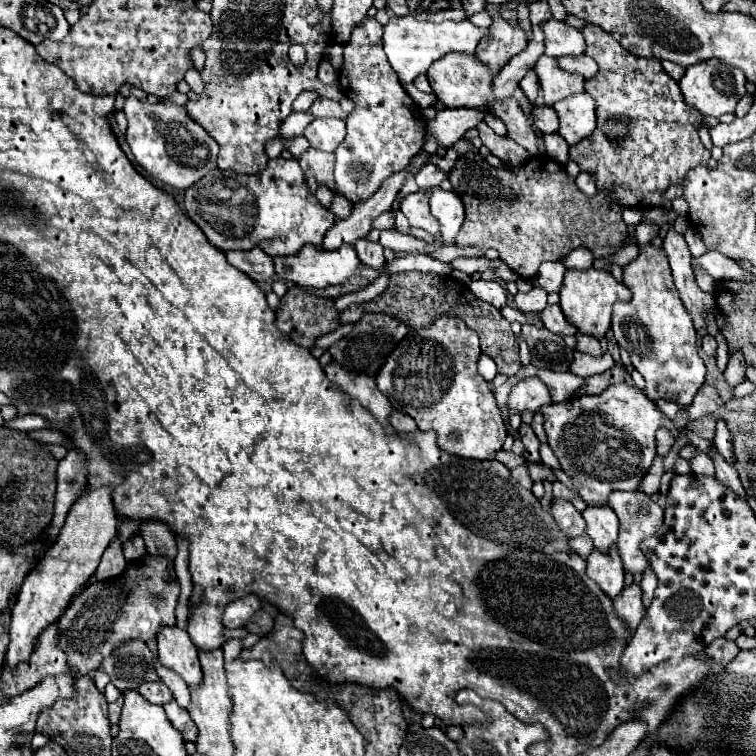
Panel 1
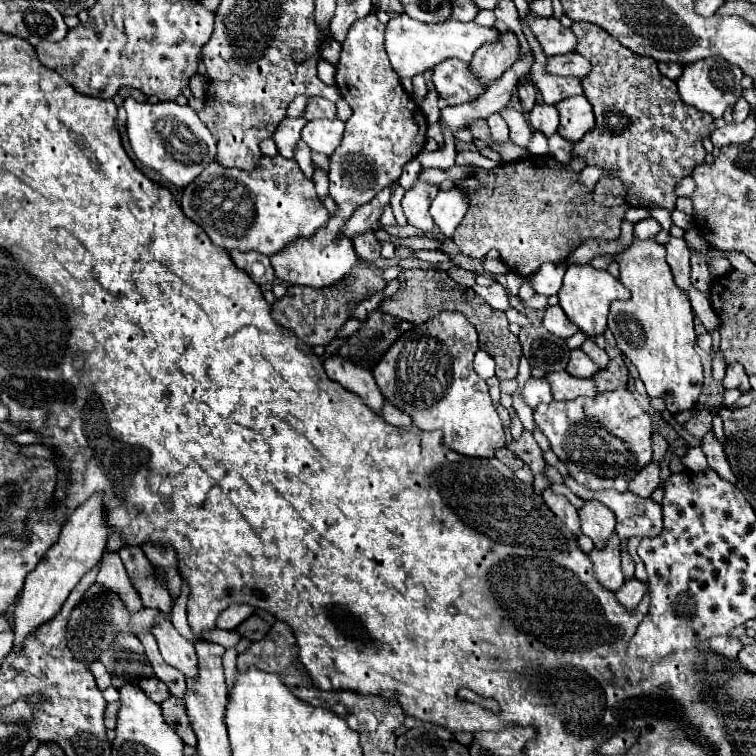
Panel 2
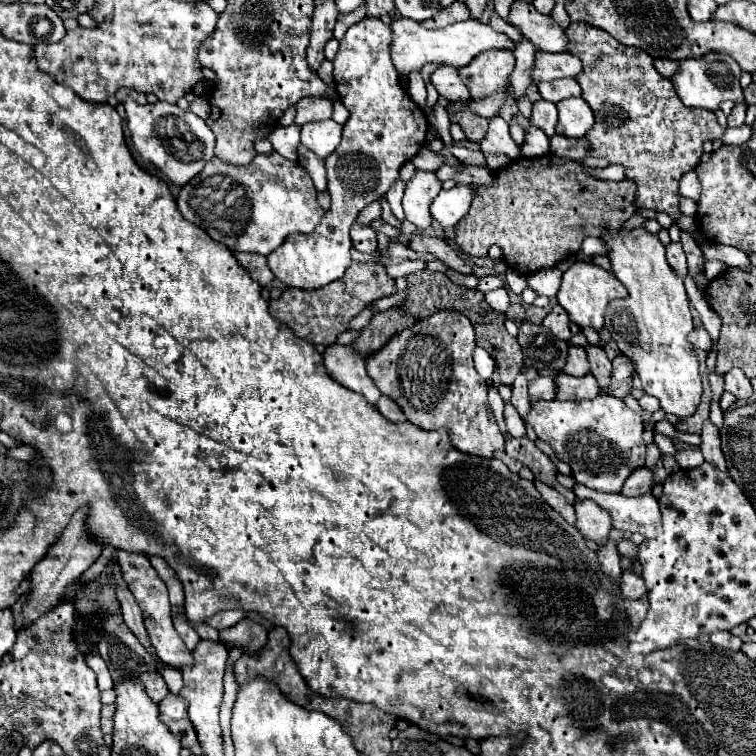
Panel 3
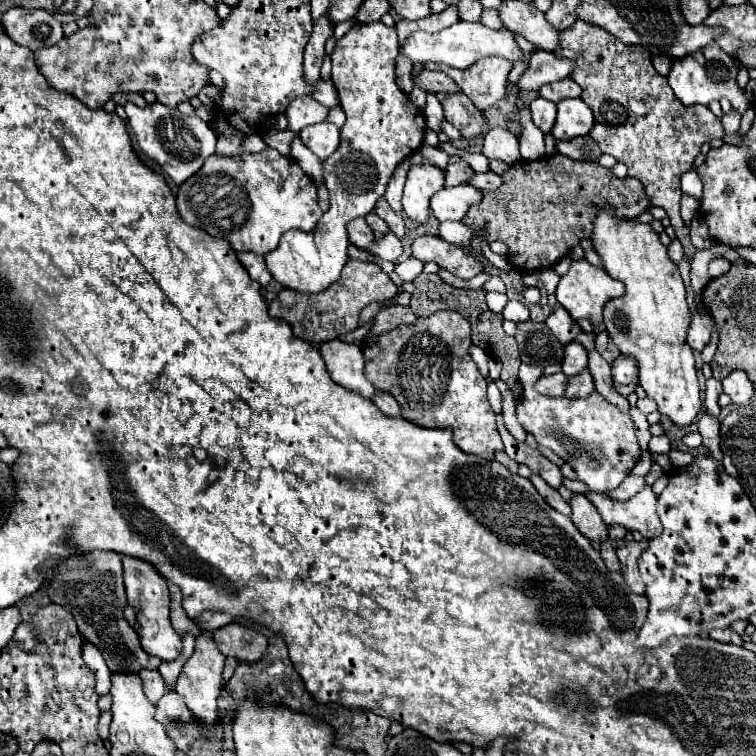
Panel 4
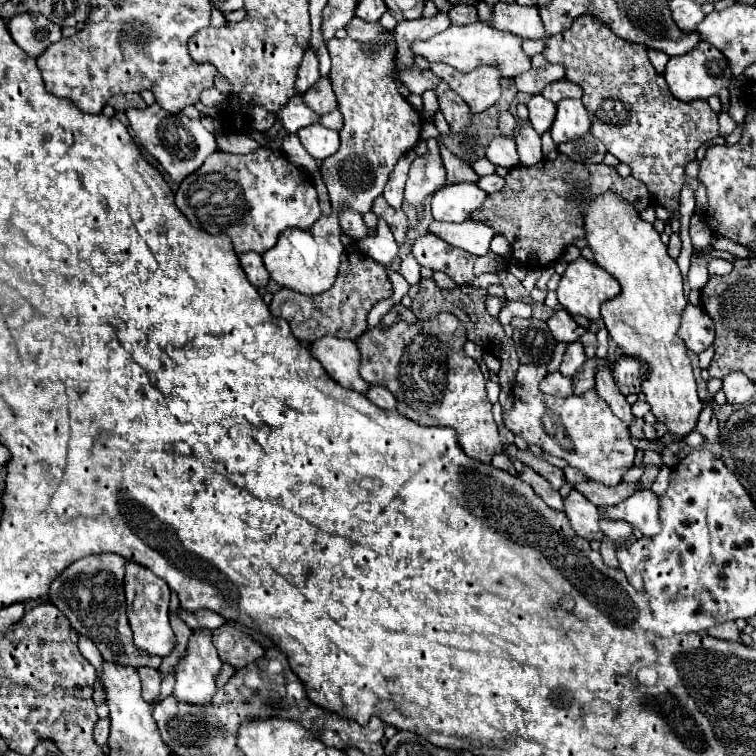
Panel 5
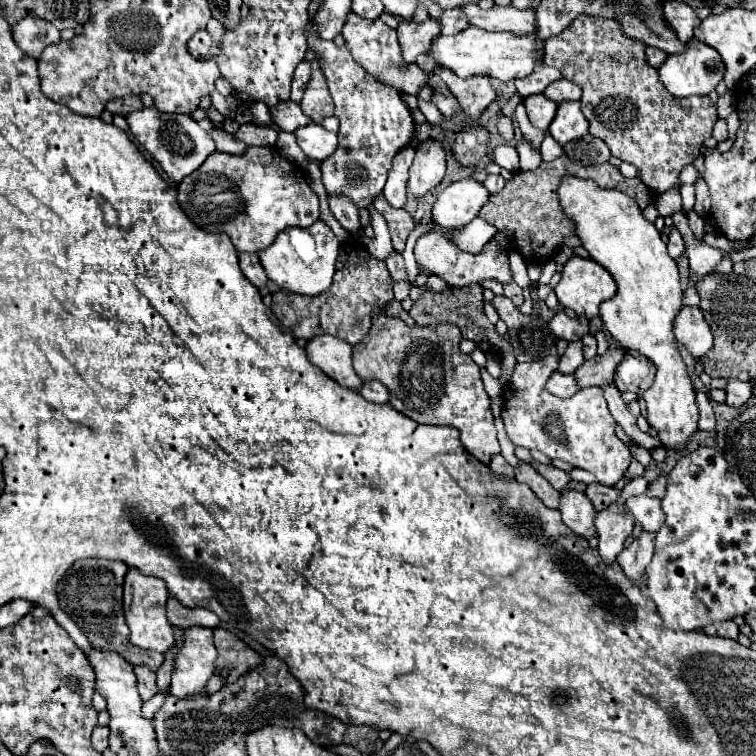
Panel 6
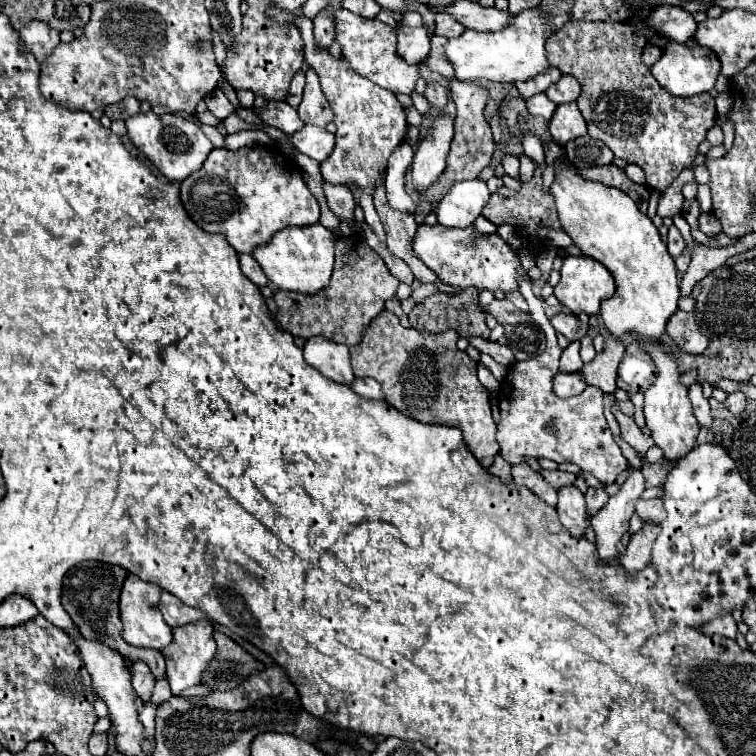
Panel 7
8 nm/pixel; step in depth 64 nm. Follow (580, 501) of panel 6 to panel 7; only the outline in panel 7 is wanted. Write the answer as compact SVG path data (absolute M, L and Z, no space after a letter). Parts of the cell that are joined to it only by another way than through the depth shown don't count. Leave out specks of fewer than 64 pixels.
M566 486L558 490L556 512L562 526L572 536L584 536L584 530L588 526L588 514L584 504L584 494L576 486Z

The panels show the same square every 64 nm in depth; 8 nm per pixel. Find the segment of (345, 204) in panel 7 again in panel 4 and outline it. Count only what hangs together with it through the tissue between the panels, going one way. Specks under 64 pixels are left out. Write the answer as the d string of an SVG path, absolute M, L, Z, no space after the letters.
M356 218L356 220L350 220L350 224L346 224L346 230L348 230L348 236L350 236L350 242L356 246L356 248L368 248L370 242L374 240L374 234L370 230L370 226L366 224L364 218Z

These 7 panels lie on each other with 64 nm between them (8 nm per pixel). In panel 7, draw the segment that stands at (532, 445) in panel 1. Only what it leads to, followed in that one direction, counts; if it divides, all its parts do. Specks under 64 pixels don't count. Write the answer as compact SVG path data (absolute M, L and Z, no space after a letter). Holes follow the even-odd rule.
M380 312L364 330L362 340L350 348L350 358L352 358L352 370L360 378L374 378L380 382L384 400L400 410L406 416L412 416L418 422L426 424L446 424L446 426L456 426L464 434L464 442L468 444L470 452L476 456L476 460L484 466L490 468L494 456L498 454L498 444L496 444L496 424L492 420L492 410L488 402L488 390L478 382L476 378L476 362L466 354L456 348L458 334L454 330L446 330L440 334L428 334L420 332L414 328L402 328L398 318L392 312ZM542 470L542 476L554 486L554 488L562 488L562 486L568 486L568 484L574 484L576 476L570 474L570 472L562 472L562 470Z

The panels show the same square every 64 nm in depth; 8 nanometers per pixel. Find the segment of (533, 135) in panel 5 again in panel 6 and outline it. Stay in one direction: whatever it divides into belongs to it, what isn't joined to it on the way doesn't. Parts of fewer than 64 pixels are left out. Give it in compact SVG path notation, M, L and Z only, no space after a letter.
M522 140L518 144L518 154L520 154L520 170L534 170L542 162L540 154L536 150L532 150L526 140Z

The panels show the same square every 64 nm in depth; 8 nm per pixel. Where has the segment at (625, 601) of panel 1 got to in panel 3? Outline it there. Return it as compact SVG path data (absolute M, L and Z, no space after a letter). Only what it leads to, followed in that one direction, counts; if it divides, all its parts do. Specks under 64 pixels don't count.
M626 568L622 572L622 580L620 580L620 588L622 588L622 594L626 598L640 598L646 594L646 586L644 586L644 580L638 576L638 572L634 568Z

